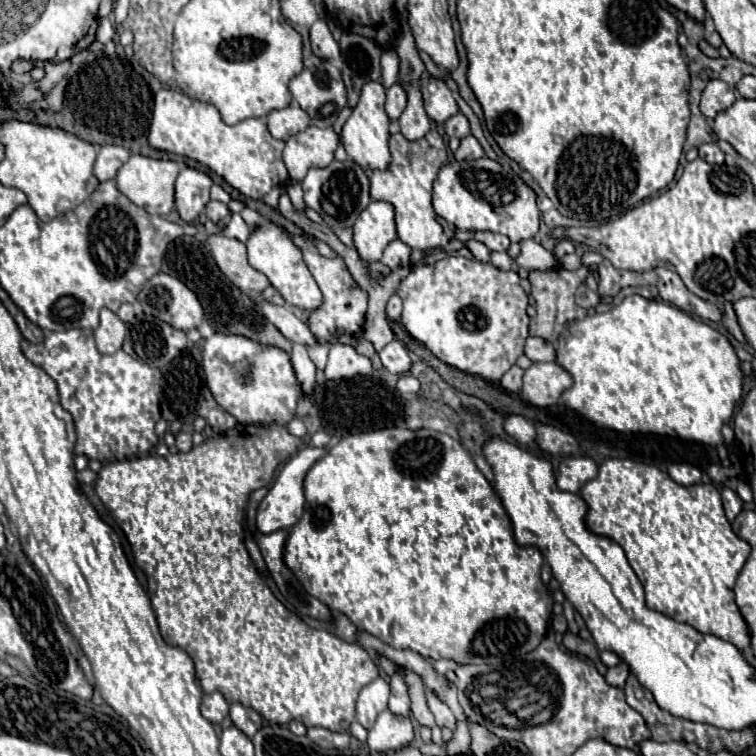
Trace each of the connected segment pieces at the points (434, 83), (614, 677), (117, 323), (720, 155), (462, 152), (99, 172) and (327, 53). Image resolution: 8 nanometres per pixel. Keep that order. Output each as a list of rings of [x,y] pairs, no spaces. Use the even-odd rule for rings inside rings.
[[[431,77],[425,85],[421,85],[421,95],[425,101],[427,115],[437,123],[445,123],[451,115],[459,111],[457,101],[453,99],[451,89],[443,79]]]
[[[621,661],[619,665],[607,669],[607,675],[605,675],[607,683],[611,683],[613,687],[623,687],[625,681],[627,681],[627,677],[629,677],[629,667],[627,667],[627,663],[623,663],[623,661]]]
[[[101,309],[101,323],[95,329],[95,341],[99,353],[115,353],[121,349],[127,327],[125,323],[109,309]]]
[[[707,143],[707,145],[701,145],[701,147],[699,147],[699,157],[701,157],[701,159],[705,159],[707,163],[723,165],[725,153],[723,153],[715,143]]]
[[[467,135],[467,137],[461,139],[459,149],[453,155],[459,161],[461,159],[479,159],[479,157],[483,157],[483,149],[481,149],[481,145],[477,143],[477,139],[473,135]]]
[[[103,145],[99,155],[97,155],[97,161],[95,161],[95,167],[93,167],[93,175],[99,179],[99,181],[109,181],[109,179],[115,179],[119,167],[129,159],[129,151],[125,147],[111,147],[111,145]]]
[[[323,19],[315,21],[311,25],[311,49],[315,53],[315,57],[319,59],[337,59],[341,53],[339,53],[339,45],[337,41],[333,39],[327,23]]]

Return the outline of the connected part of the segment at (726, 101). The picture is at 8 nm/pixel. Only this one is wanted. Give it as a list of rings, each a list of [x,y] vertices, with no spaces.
[[[711,79],[707,83],[707,87],[703,89],[703,97],[701,97],[701,113],[709,119],[713,119],[719,111],[727,109],[729,105],[733,105],[735,101],[735,93],[733,87],[727,85],[725,81],[719,79]]]

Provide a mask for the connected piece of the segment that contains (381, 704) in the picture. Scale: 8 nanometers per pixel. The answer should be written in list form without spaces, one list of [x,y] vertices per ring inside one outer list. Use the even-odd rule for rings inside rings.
[[[377,677],[373,683],[365,685],[357,699],[357,721],[371,729],[375,723],[375,717],[387,709],[389,699],[389,683],[383,677]]]

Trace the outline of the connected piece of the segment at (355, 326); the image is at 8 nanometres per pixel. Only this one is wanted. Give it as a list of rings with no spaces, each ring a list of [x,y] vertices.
[[[301,249],[303,251],[303,259],[305,265],[309,267],[311,275],[315,277],[321,293],[323,293],[323,307],[321,307],[321,315],[311,315],[309,317],[309,327],[311,331],[315,331],[315,337],[319,339],[319,343],[327,343],[331,339],[331,333],[339,327],[345,329],[353,335],[359,335],[365,323],[365,313],[367,313],[367,293],[355,283],[355,279],[351,277],[347,265],[343,259],[327,259],[321,257],[317,251],[313,249]]]

